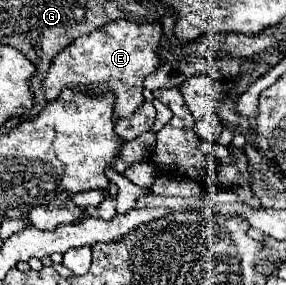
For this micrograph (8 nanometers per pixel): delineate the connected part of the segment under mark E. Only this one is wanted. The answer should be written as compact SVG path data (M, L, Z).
M114 21L96 29L90 35L78 37L74 43L64 47L52 61L44 81L42 91L48 101L54 101L62 89L72 87L80 91L98 91L98 93L114 93L114 121L130 117L144 103L142 83L144 77L158 69L158 43L162 37L160 23L130 23L130 21Z

